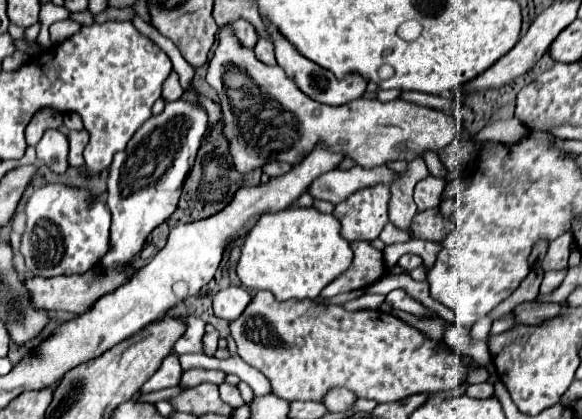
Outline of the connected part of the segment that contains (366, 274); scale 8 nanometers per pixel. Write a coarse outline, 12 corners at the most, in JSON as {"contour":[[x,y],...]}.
{"contour":[[369,241],[351,243],[353,267],[321,297],[373,285],[387,275],[383,253]]}

